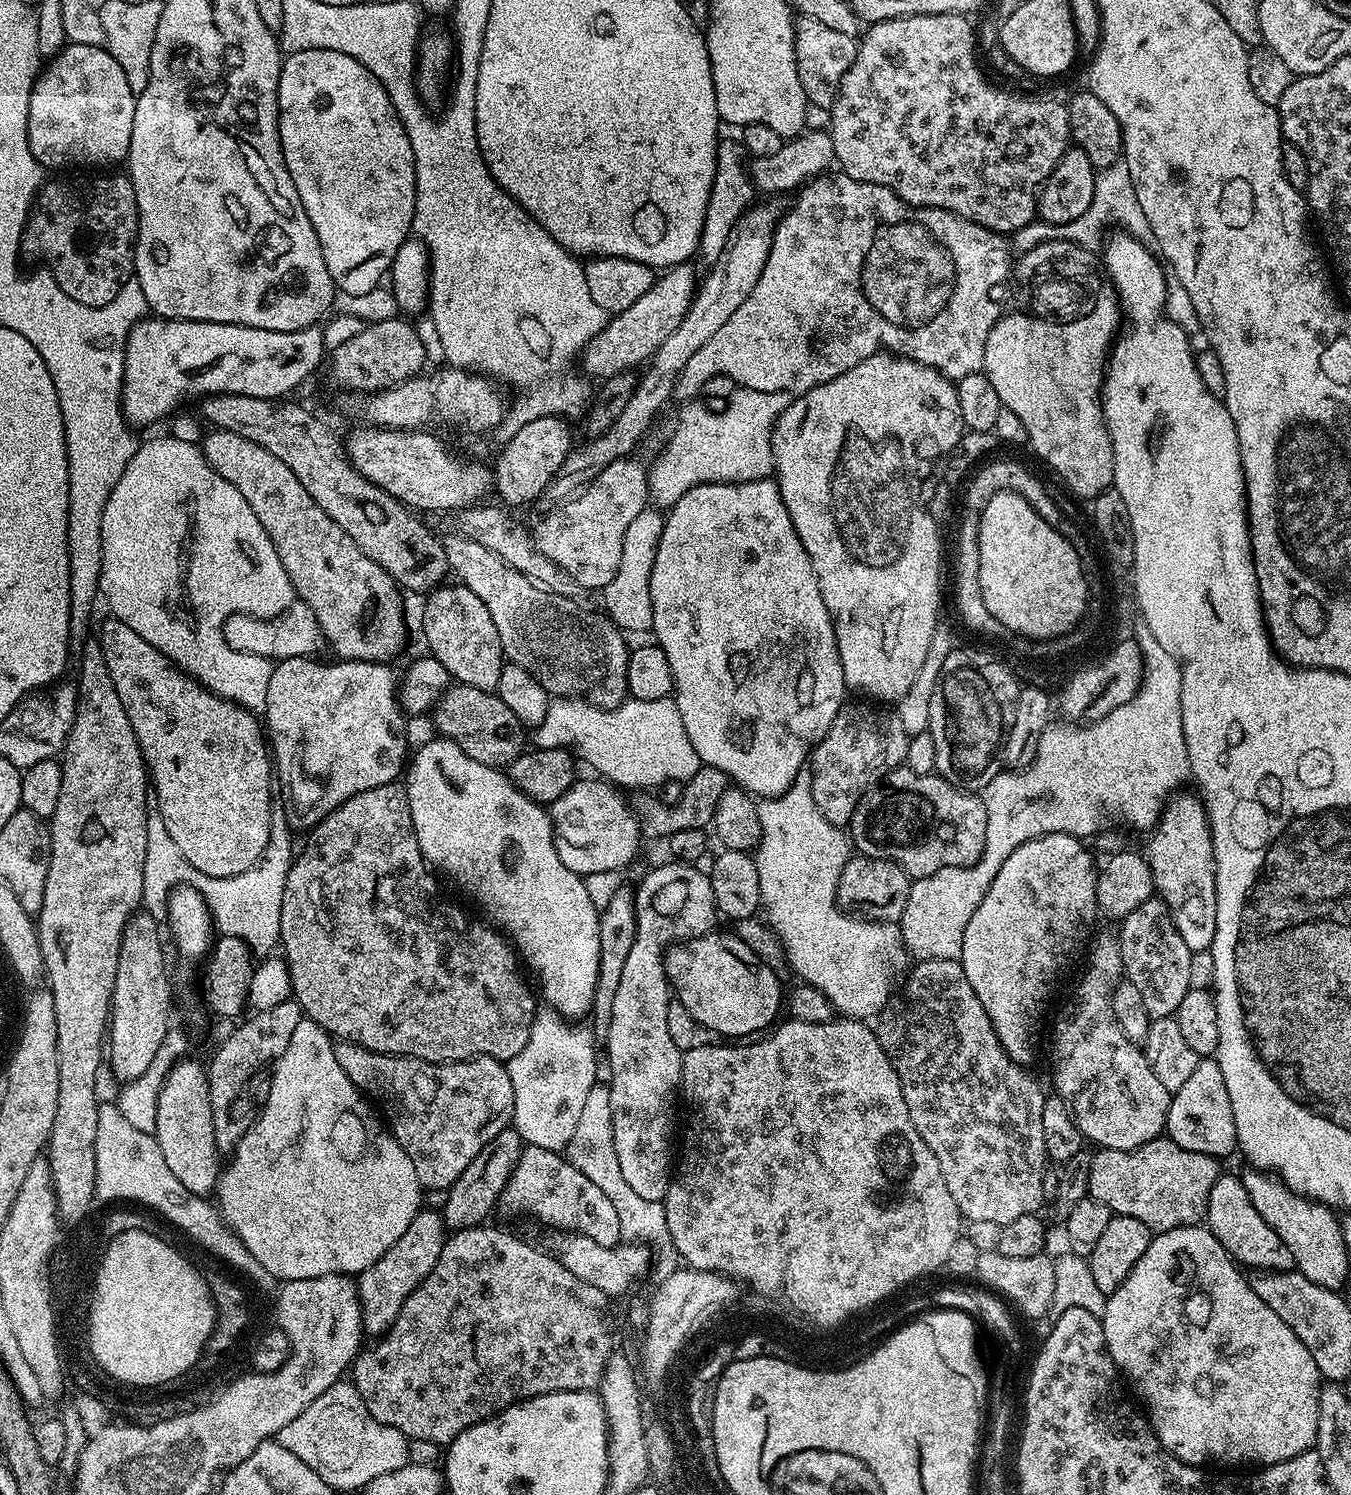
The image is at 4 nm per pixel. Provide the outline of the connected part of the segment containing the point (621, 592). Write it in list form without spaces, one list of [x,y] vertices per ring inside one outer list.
[[[647,508],[630,522],[623,539],[618,573],[602,590],[605,613],[621,631],[630,634],[631,632],[647,633],[652,629],[653,603],[650,602],[650,574],[653,572],[653,560],[664,529],[664,517],[659,509]]]

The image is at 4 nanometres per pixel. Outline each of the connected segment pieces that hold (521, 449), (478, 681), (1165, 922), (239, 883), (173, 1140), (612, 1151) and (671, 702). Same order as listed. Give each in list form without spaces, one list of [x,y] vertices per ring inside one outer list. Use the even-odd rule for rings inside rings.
[[[558,416],[534,418],[499,449],[500,457],[494,463],[494,492],[505,500],[505,505],[532,504],[543,497],[546,486],[559,474],[574,447],[568,424],[567,419]]]
[[[448,582],[433,588],[425,600],[428,601],[424,604],[424,617],[420,624],[424,627],[424,640],[428,643],[430,655],[446,666],[453,681],[487,692],[495,690],[506,657],[498,638],[498,626],[494,626],[494,618],[490,618],[486,602],[482,602],[474,590],[459,582]]]
[[[1159,898],[1142,902],[1142,906],[1138,906],[1138,910],[1134,910],[1130,915],[1124,917],[1119,928],[1120,953],[1124,955],[1128,967],[1127,979],[1134,986],[1138,986],[1138,990],[1142,994],[1142,1002],[1146,1002],[1146,1010],[1149,1016],[1155,1018],[1161,1015],[1160,1003],[1163,1000],[1165,1008],[1163,1011],[1174,1014],[1190,987],[1190,970],[1188,969],[1190,953],[1186,942],[1177,938],[1176,929],[1173,928],[1168,915],[1167,904]],[[1155,952],[1168,952],[1168,964],[1172,967],[1172,972],[1166,973],[1165,976],[1155,976],[1144,965]]]
[[[156,799],[148,801],[148,821],[146,822],[146,862],[142,866],[142,908],[147,915],[157,922],[163,921],[168,915],[168,895],[181,886],[198,890],[212,912],[212,923],[220,936],[238,938],[257,957],[264,958],[273,951],[272,947],[280,944],[280,915],[282,914],[282,890],[286,886],[288,872],[292,869],[294,848],[292,852],[293,833],[288,830],[274,830],[266,842],[266,850],[260,860],[250,870],[242,870],[242,874],[234,874],[230,878],[214,878],[210,874],[202,874],[202,870],[194,870],[190,862],[178,850],[174,838],[170,838],[170,830],[166,830],[166,822],[162,822],[162,810]]]
[[[189,1058],[180,1059],[164,1076],[164,1085],[158,1094],[158,1114],[154,1133],[166,1166],[190,1194],[211,1197],[220,1183],[222,1156],[216,1151],[214,1122],[208,1097],[208,1073],[203,1063]]]
[[[597,1082],[587,1095],[585,1105],[576,1124],[576,1131],[571,1142],[564,1149],[565,1157],[572,1165],[585,1174],[602,1194],[613,1203],[617,1211],[620,1236],[627,1243],[643,1243],[648,1246],[660,1246],[660,1255],[655,1255],[652,1262],[651,1279],[660,1283],[681,1267],[682,1261],[670,1238],[668,1223],[665,1218],[663,1201],[645,1200],[633,1192],[622,1177],[616,1148],[614,1148],[614,1130],[612,1124],[611,1092],[609,1085]]]
[[[556,698],[549,703],[546,718],[534,730],[536,748],[566,748],[571,750],[581,761],[585,760],[593,768],[597,777],[619,786],[621,789],[642,788],[638,790],[654,790],[669,784],[672,780],[687,782],[694,778],[701,768],[701,762],[690,738],[686,734],[686,726],[682,726],[682,714],[678,714],[675,699],[642,702],[625,699],[617,708],[599,708],[588,704],[585,700],[565,700]]]

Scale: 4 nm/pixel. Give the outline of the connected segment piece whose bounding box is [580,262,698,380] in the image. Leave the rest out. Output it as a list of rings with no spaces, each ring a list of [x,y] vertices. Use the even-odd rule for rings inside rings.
[[[685,262],[661,273],[654,284],[633,306],[615,313],[604,328],[587,344],[580,355],[581,371],[590,378],[605,380],[622,372],[631,371],[651,359],[658,346],[678,328],[688,313],[695,295],[698,278],[694,276],[692,264]]]

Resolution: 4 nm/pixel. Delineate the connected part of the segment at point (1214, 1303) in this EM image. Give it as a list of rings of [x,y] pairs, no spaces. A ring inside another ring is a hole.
[[[1193,1226],[1172,1229],[1153,1235],[1146,1246],[1146,1254],[1138,1258],[1134,1270],[1107,1297],[1105,1314],[1102,1317],[1104,1337],[1110,1358],[1115,1362],[1117,1369],[1126,1377],[1127,1383],[1136,1387],[1138,1395],[1144,1399],[1146,1419],[1152,1426],[1152,1432],[1162,1442],[1162,1446],[1174,1458],[1187,1464],[1197,1466],[1212,1466],[1208,1464],[1252,1464],[1248,1466],[1267,1466],[1286,1462],[1298,1454],[1309,1451],[1316,1443],[1318,1434],[1318,1402],[1322,1387],[1322,1377],[1318,1366],[1314,1366],[1314,1358],[1310,1358],[1310,1350],[1302,1346],[1302,1338],[1270,1310],[1258,1294],[1254,1294],[1249,1277],[1242,1271],[1241,1265],[1232,1259],[1222,1242],[1214,1238],[1214,1234],[1206,1226]]]

